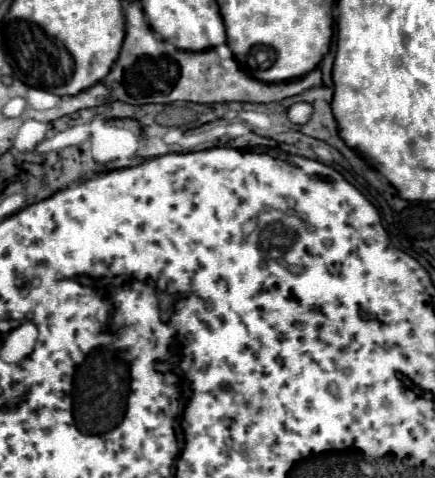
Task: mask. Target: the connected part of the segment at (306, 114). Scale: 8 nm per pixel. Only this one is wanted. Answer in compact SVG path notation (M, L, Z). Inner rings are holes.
M293 103L287 111L287 117L293 125L305 125L313 115L313 105L311 103Z

